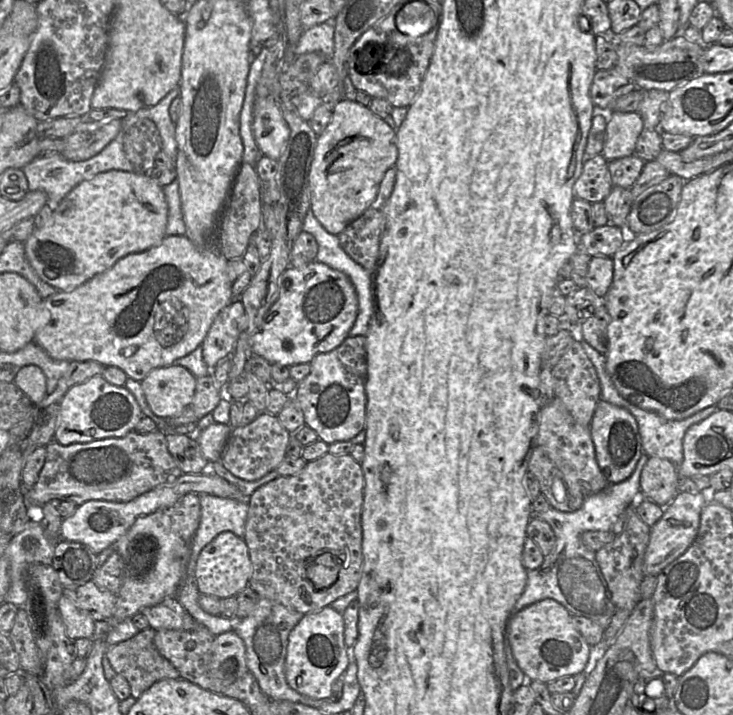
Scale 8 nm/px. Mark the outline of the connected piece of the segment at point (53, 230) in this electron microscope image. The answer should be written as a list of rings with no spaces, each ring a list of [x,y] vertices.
[[[109,170],[95,175],[76,185],[62,200],[54,207],[49,221],[42,228],[35,228],[32,234],[24,242],[25,254],[31,267],[37,275],[57,291],[72,291],[90,280],[92,277],[111,268],[119,259],[133,253],[144,252],[159,244],[166,236],[168,219],[168,204],[163,192],[163,187],[158,185],[147,173],[127,172],[123,170]]]

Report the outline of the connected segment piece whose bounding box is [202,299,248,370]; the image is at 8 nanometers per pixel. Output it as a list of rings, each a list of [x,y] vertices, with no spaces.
[[[234,299],[217,315],[202,343],[203,360],[211,370],[228,358],[247,322],[248,317],[240,299]]]

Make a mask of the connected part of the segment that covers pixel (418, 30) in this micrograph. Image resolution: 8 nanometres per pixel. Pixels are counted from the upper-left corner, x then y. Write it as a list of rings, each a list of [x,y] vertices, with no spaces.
[[[422,1],[407,4],[396,15],[397,29],[408,36],[419,37],[428,33],[436,24],[433,10]]]

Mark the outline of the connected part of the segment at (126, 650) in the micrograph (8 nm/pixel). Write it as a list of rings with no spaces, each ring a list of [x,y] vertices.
[[[146,628],[140,630],[130,639],[107,647],[106,655],[117,674],[124,676],[131,688],[131,695],[137,699],[155,682],[163,679],[180,678],[176,668],[165,659],[154,645],[156,630]]]

